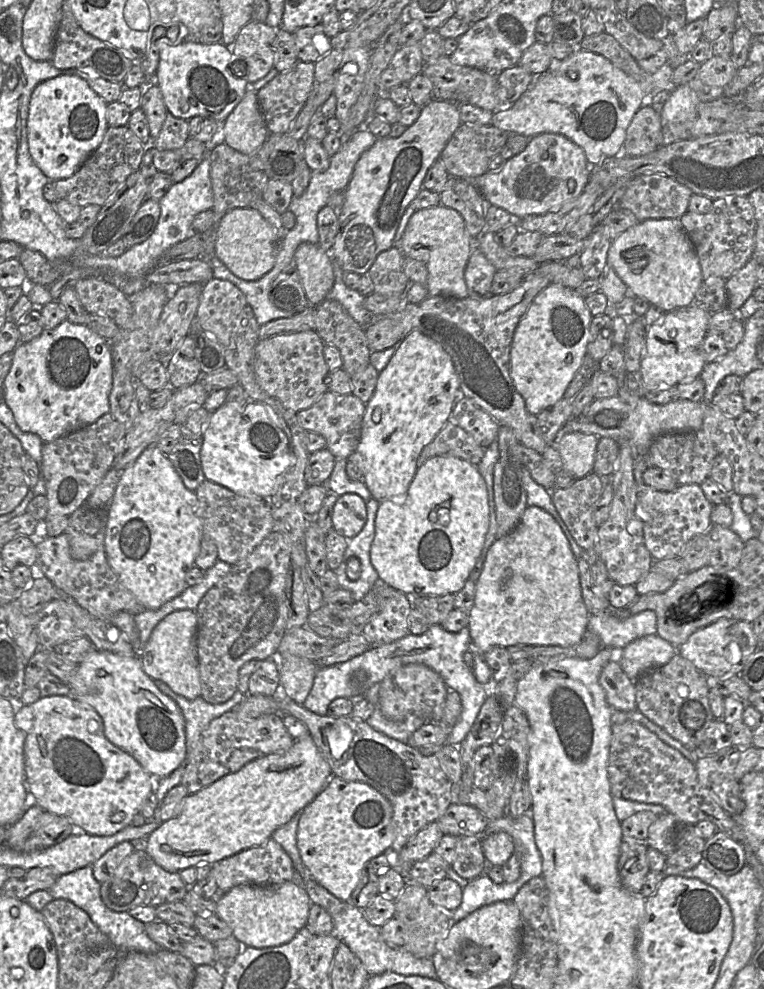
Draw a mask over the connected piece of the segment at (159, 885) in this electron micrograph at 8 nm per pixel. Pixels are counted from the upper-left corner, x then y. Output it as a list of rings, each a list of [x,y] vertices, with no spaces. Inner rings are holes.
[[[135,848],[108,879],[100,883],[100,894],[108,908],[125,912],[138,905],[156,907],[162,903],[183,901],[189,887],[183,882],[178,872],[164,869],[145,849]]]

